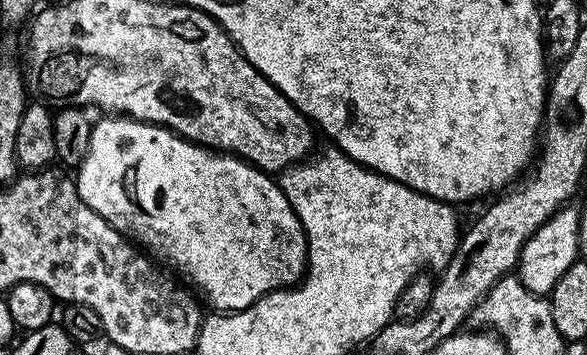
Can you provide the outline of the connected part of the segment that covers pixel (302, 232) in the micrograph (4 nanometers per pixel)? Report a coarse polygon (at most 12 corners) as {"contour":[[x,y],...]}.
{"contour":[[107,115],[73,177],[219,311],[307,271],[274,176]]}

